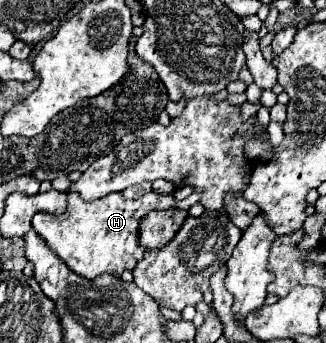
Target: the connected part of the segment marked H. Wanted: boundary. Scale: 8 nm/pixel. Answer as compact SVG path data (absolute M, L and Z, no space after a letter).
M70 192L68 208L62 216L54 218L48 214L36 214L32 218L32 228L48 244L48 248L66 262L66 266L72 272L90 280L104 272L120 276L124 270L132 270L136 262L144 256L144 248L138 244L138 220L146 216L150 210L172 208L172 206L174 208L180 206L180 202L174 200L172 194L162 196L150 192L144 198L130 202L120 192L114 192L100 200L86 202L80 198L80 194Z

